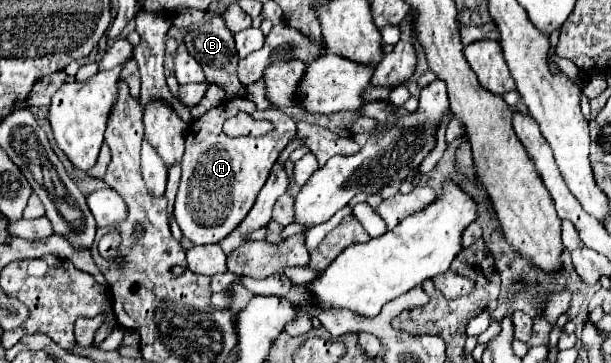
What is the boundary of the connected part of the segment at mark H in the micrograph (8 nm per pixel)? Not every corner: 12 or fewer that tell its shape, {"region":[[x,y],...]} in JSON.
{"region":[[235,98],[185,138],[175,218],[197,246],[221,242],[255,204],[295,124],[229,138]]}

